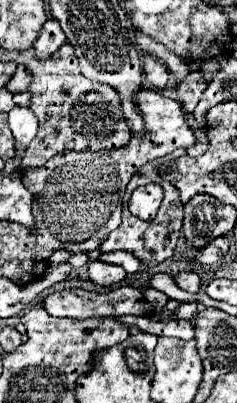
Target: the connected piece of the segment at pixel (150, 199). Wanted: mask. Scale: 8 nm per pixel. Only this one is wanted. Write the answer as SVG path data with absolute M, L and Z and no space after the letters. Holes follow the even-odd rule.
M146 184L132 192L130 198L130 212L142 220L152 220L156 216L156 208L162 202L162 188L158 184ZM146 208L152 208L152 212L146 212Z

